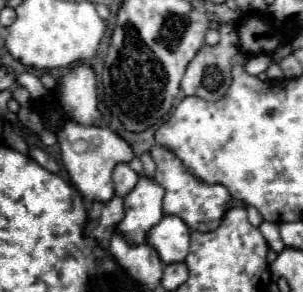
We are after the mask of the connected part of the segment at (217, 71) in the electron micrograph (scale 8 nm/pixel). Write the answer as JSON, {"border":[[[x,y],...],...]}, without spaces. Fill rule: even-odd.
{"border":[[[223,24],[221,26],[221,40],[215,46],[203,46],[197,56],[189,62],[187,72],[181,80],[181,90],[185,96],[199,96],[205,100],[219,100],[229,84],[231,84],[231,62],[233,56],[239,52],[239,36],[237,36],[237,26],[233,24]]]}

